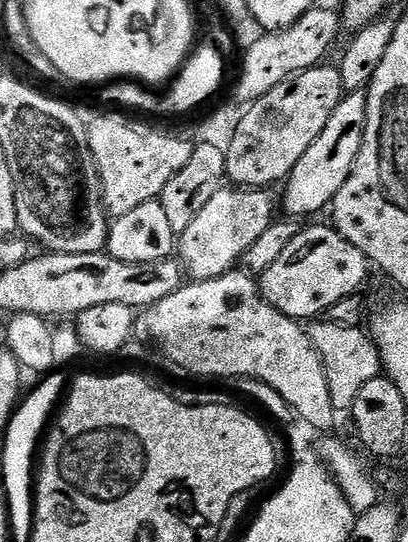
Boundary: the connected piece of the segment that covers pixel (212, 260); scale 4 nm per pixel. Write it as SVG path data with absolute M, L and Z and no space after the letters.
M223 187L206 204L194 222L177 239L177 257L192 281L219 278L230 272L244 258L251 244L274 220L275 197L265 187Z

